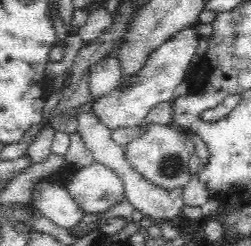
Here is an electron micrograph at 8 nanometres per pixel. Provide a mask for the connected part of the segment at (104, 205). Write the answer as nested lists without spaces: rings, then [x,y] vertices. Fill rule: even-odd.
[[[95,161],[79,168],[65,181],[65,186],[85,213],[103,213],[126,197],[123,182],[115,171]]]

